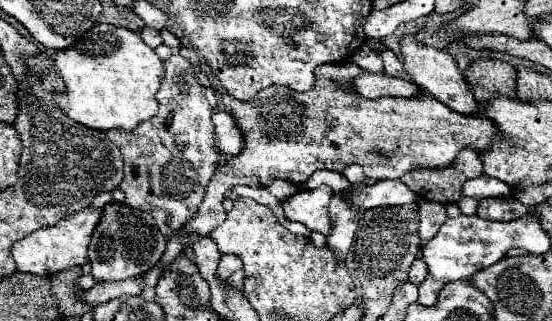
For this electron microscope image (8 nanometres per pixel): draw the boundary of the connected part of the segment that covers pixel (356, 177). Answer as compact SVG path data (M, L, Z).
M359 164L347 166L342 174L344 174L352 184L362 184L362 180L364 180L363 169Z

